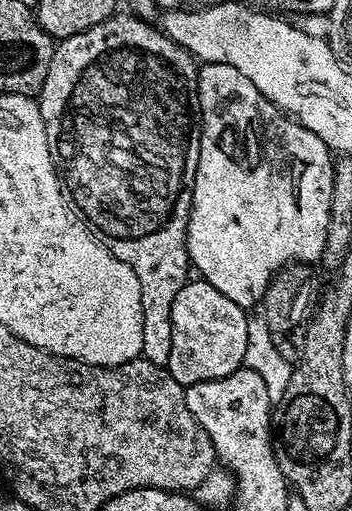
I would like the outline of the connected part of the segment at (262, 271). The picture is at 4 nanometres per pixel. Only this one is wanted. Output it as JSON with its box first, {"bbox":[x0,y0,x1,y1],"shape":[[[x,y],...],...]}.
{"bbox":[188,63,334,310],"shape":[[[201,63],[198,68],[198,98],[200,99],[200,157],[198,158],[198,170],[194,174],[194,190],[192,191],[192,209],[188,219],[188,259],[191,267],[196,268],[199,275],[214,290],[226,294],[230,302],[238,302],[245,310],[261,303],[270,286],[270,282],[281,268],[287,268],[290,264],[315,265],[324,247],[326,246],[326,234],[330,222],[330,198],[332,197],[332,166],[334,156],[325,144],[321,144],[318,137],[302,125],[296,119],[285,115],[261,94],[254,83],[246,78],[241,71],[232,66],[222,64]]]}

